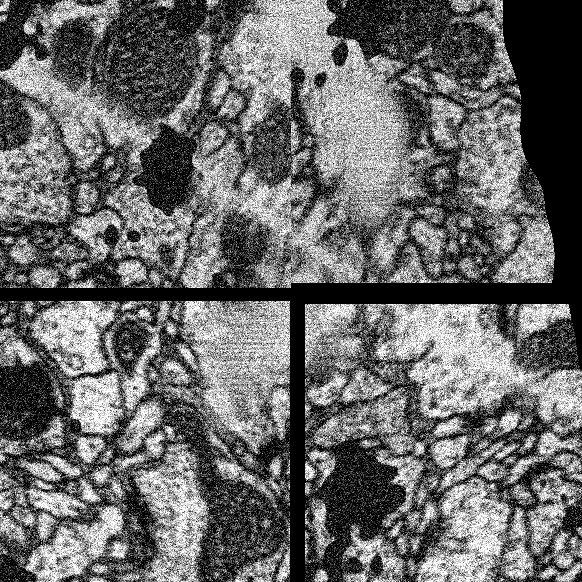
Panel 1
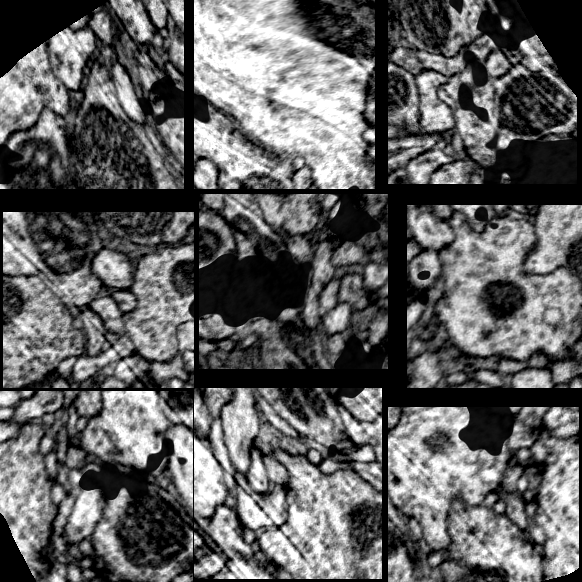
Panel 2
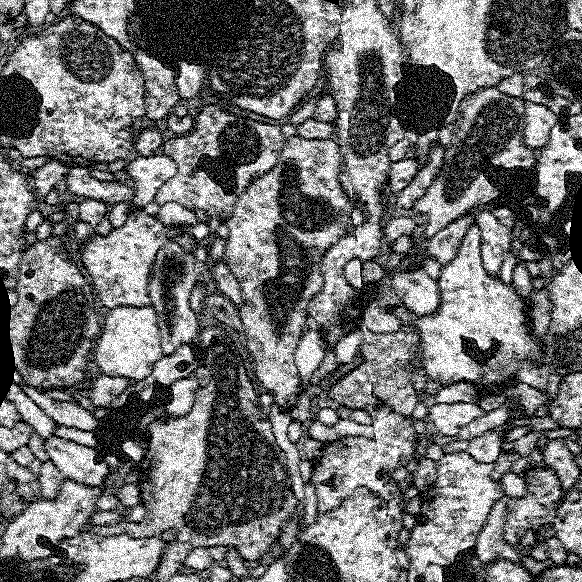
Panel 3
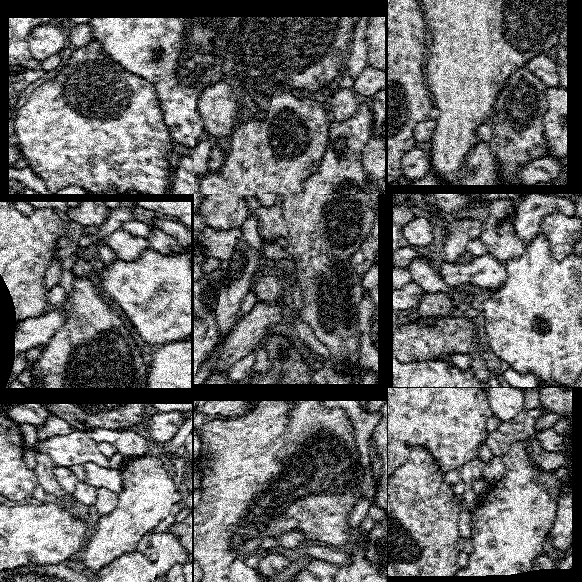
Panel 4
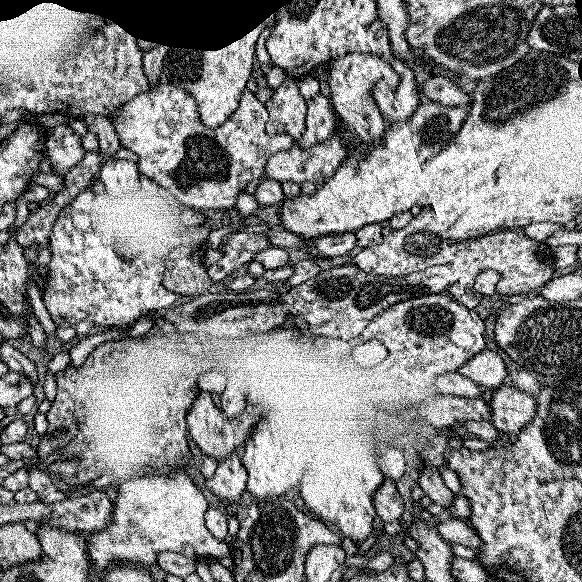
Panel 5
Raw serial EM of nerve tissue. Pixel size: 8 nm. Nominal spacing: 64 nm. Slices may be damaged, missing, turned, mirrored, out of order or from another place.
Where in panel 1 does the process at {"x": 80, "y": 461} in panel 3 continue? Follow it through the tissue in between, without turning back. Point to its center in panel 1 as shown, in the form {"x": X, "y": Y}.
{"x": 62, "y": 505}

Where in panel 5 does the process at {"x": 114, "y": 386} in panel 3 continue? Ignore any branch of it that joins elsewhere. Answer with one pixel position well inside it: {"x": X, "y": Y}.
{"x": 229, "y": 479}

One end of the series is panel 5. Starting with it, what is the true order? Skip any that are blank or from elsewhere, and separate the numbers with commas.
5, 2, 4, 1, 3

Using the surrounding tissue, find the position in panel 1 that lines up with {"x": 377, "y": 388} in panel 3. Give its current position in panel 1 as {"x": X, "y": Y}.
{"x": 376, "y": 445}

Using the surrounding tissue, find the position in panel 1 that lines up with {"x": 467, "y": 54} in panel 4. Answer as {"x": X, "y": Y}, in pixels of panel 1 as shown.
{"x": 336, "y": 71}

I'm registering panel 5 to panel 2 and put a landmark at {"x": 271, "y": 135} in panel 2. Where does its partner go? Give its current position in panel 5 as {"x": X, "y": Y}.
{"x": 461, "y": 227}

